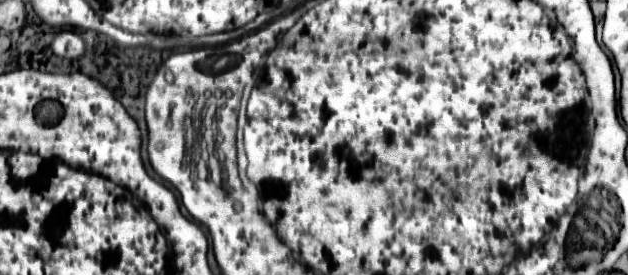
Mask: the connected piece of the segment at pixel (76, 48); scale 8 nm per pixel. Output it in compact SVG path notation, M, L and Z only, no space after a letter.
M73 31L57 33L55 41L51 43L51 49L53 49L55 55L59 55L63 59L69 59L69 61L83 57L83 51L85 51L83 39L77 33L73 33Z

